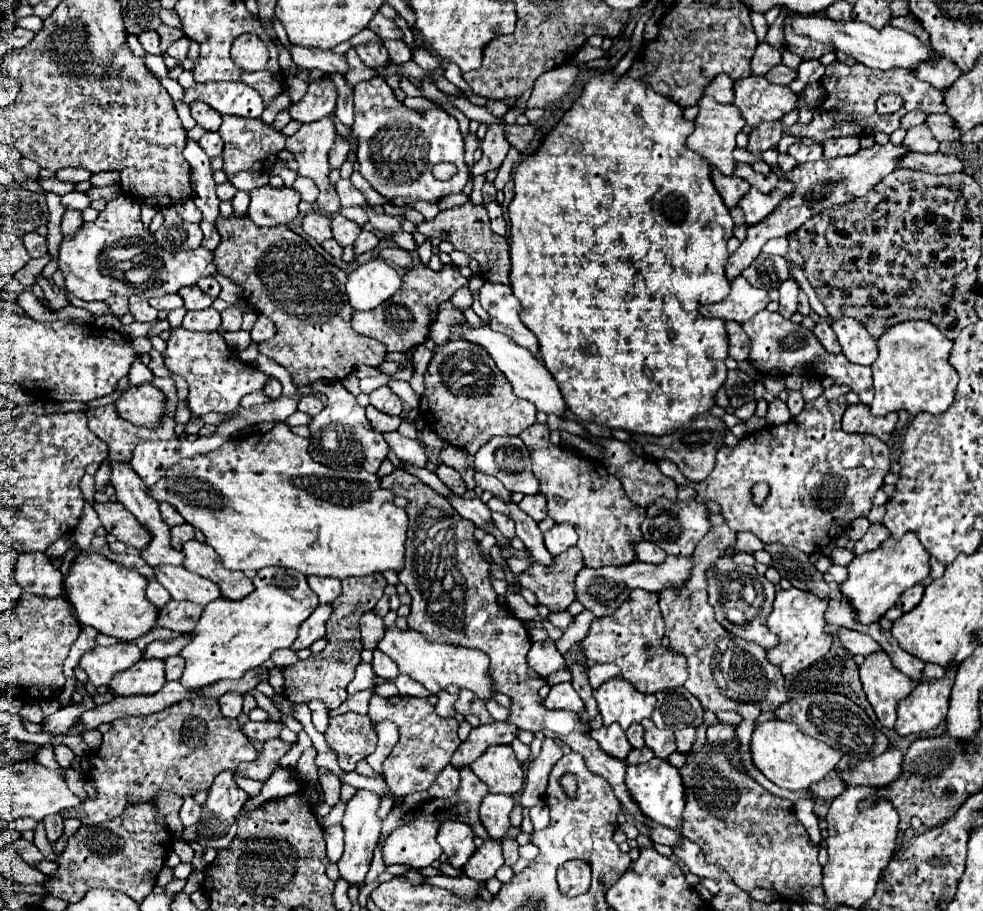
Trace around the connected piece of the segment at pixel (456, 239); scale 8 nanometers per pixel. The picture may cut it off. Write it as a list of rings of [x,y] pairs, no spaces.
[[[467,201],[465,205],[457,205],[445,211],[439,211],[439,215],[433,221],[425,221],[417,225],[417,231],[423,233],[425,237],[439,237],[441,241],[453,243],[455,249],[465,251],[469,257],[477,259],[481,265],[479,275],[485,281],[495,281],[495,283],[509,283],[509,243],[503,235],[497,235],[489,227],[489,217],[485,203],[475,205],[473,201]]]

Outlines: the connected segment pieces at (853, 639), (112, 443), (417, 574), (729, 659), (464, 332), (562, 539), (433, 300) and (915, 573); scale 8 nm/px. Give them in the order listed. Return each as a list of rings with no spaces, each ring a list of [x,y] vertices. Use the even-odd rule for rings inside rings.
[[[837,627],[835,629],[835,635],[841,639],[843,647],[849,649],[851,653],[859,653],[863,657],[871,655],[871,653],[877,653],[881,651],[881,645],[877,641],[873,641],[869,635],[863,635],[863,633],[857,633],[853,629],[845,629],[845,627]]]
[[[113,405],[97,407],[87,411],[89,429],[105,441],[109,449],[109,461],[131,461],[133,447],[139,441],[169,441],[175,439],[175,421],[167,415],[161,417],[157,427],[137,427],[125,419],[121,419]]]
[[[403,467],[385,475],[381,479],[381,485],[385,485],[385,489],[393,489],[395,495],[409,499],[405,569],[399,573],[399,581],[413,597],[411,615],[407,617],[409,627],[441,643],[481,649],[487,653],[491,659],[493,679],[497,679],[497,689],[509,695],[513,701],[509,723],[525,731],[541,731],[545,737],[559,739],[573,751],[581,753],[587,769],[595,775],[605,777],[621,805],[635,817],[635,821],[645,823],[647,819],[625,787],[627,763],[615,757],[607,757],[607,753],[599,749],[597,741],[589,737],[577,713],[545,709],[543,699],[537,693],[545,685],[545,679],[537,677],[537,673],[533,673],[527,663],[527,653],[531,649],[529,633],[525,629],[525,623],[517,619],[511,609],[497,605],[497,593],[489,583],[489,563],[481,557],[479,543],[473,537],[473,521],[457,515],[453,505],[443,495],[421,483]]]
[[[727,525],[721,527],[713,527],[697,545],[697,553],[693,553],[693,577],[689,577],[689,581],[683,585],[683,589],[665,589],[659,593],[659,607],[665,619],[665,635],[671,641],[671,649],[685,655],[687,657],[687,671],[689,671],[689,679],[685,681],[685,687],[689,693],[695,693],[695,697],[705,705],[705,709],[713,711],[713,713],[721,713],[721,711],[737,711],[743,721],[741,727],[737,729],[737,739],[743,745],[749,745],[751,741],[751,733],[753,733],[753,723],[755,719],[763,713],[763,711],[775,711],[781,703],[787,701],[787,693],[785,693],[785,677],[781,673],[781,669],[777,665],[773,665],[765,651],[749,641],[741,641],[739,637],[733,637],[729,631],[725,631],[713,613],[713,607],[709,605],[707,599],[707,583],[701,583],[705,577],[705,571],[711,563],[715,563],[729,547],[733,547],[737,541],[737,533],[733,529],[729,529]]]
[[[465,323],[465,325],[461,327],[461,337],[467,339],[467,341],[475,341],[477,345],[483,345],[483,347],[487,349],[487,353],[495,359],[497,369],[501,369],[501,373],[503,373],[503,375],[507,377],[507,381],[513,385],[513,393],[515,393],[517,397],[531,401],[531,403],[537,407],[537,411],[543,411],[545,415],[551,415],[551,413],[553,413],[553,415],[557,415],[559,419],[565,419],[565,409],[567,409],[567,405],[565,405],[565,399],[563,399],[563,395],[561,395],[561,391],[559,391],[557,381],[555,381],[553,375],[545,369],[545,365],[543,365],[537,357],[533,357],[527,349],[515,345],[513,341],[509,341],[509,337],[505,337],[505,335],[501,335],[501,333],[495,333],[495,331],[489,329],[487,325],[481,327],[481,329],[469,329],[467,323]]]
[[[569,523],[553,525],[553,529],[549,529],[545,533],[545,545],[553,555],[559,555],[559,553],[567,551],[575,543],[577,543],[577,533]]]
[[[417,263],[415,267],[407,269],[401,289],[389,301],[381,303],[379,307],[375,307],[371,311],[353,313],[353,329],[357,329],[357,333],[361,333],[361,335],[369,335],[369,337],[381,341],[387,347],[387,351],[413,349],[429,339],[429,331],[431,331],[431,323],[433,323],[431,317],[433,317],[433,313],[439,311],[439,305],[443,301],[449,301],[453,297],[453,293],[467,283],[469,283],[469,279],[465,279],[453,263],[443,265],[441,271],[433,271],[427,265]]]
[[[915,531],[905,533],[901,539],[889,537],[875,551],[869,551],[869,553],[855,557],[847,565],[849,579],[845,583],[841,583],[841,591],[849,599],[853,599],[853,607],[859,611],[859,621],[861,623],[877,621],[881,615],[885,615],[885,611],[889,607],[893,607],[897,603],[899,595],[905,589],[923,581],[929,575],[929,569],[931,569],[929,557],[931,557],[929,551],[919,541]]]

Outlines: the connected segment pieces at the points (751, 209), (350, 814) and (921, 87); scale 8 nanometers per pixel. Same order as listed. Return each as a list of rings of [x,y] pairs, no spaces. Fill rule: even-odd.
[[[781,179],[781,183],[777,185],[777,189],[771,191],[769,195],[765,195],[765,193],[761,193],[761,191],[757,191],[757,189],[751,187],[751,189],[741,197],[741,201],[739,201],[739,207],[743,209],[743,213],[745,213],[745,217],[747,217],[747,225],[757,223],[757,221],[763,221],[763,219],[777,207],[777,203],[781,203],[783,197],[789,195],[791,191],[793,191],[793,185],[789,185],[789,183],[783,181],[783,179]]]
[[[357,789],[345,807],[345,815],[341,821],[343,831],[345,831],[345,851],[343,851],[337,867],[339,867],[341,877],[353,885],[359,885],[363,881],[365,873],[369,871],[369,865],[373,859],[373,849],[375,849],[375,843],[379,841],[379,835],[381,835],[383,819],[377,815],[379,803],[381,803],[381,797],[377,793],[367,791],[367,789]]]
[[[833,61],[827,65],[825,75],[821,77],[821,85],[825,87],[827,97],[821,101],[817,107],[811,123],[801,125],[795,123],[791,127],[783,127],[781,121],[767,121],[757,125],[749,133],[749,145],[747,151],[751,155],[761,155],[763,151],[777,147],[783,135],[793,135],[793,137],[811,137],[815,143],[825,143],[829,137],[863,137],[863,135],[875,135],[877,131],[883,131],[891,135],[895,129],[899,129],[899,119],[909,113],[909,111],[925,111],[925,113],[945,113],[945,103],[943,103],[943,93],[939,89],[933,89],[929,83],[919,81],[909,69],[889,69],[889,71],[879,71],[879,69],[869,69],[861,63],[855,65],[843,65],[839,61]],[[883,93],[897,93],[903,97],[903,109],[891,113],[891,115],[879,115],[875,109],[875,101]]]

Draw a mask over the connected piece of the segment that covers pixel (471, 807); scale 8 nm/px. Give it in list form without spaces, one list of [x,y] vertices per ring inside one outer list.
[[[461,767],[461,781],[457,791],[449,797],[449,799],[429,799],[421,809],[419,809],[419,821],[409,821],[403,827],[397,827],[385,841],[383,845],[383,863],[385,865],[393,865],[393,863],[403,863],[403,865],[411,865],[411,867],[427,867],[433,865],[435,861],[439,861],[441,857],[441,847],[437,843],[437,831],[441,829],[441,825],[449,819],[453,821],[463,821],[467,823],[473,833],[477,837],[481,837],[483,841],[489,841],[489,833],[485,829],[485,825],[479,821],[479,805],[487,795],[487,785],[483,785],[479,781],[479,777],[475,773],[471,773],[469,767]]]

